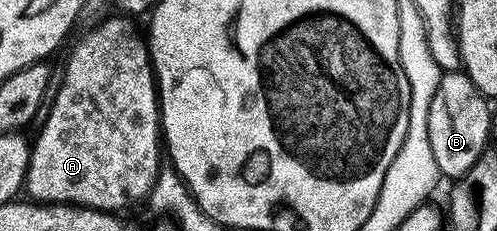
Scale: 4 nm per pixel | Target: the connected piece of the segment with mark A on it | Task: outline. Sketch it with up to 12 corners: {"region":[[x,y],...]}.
{"region":[[86,29],[32,143],[38,204],[121,212],[163,165],[146,39]]}

